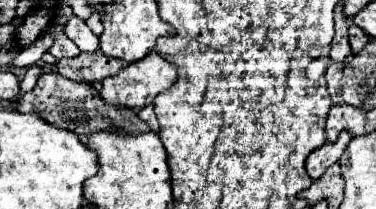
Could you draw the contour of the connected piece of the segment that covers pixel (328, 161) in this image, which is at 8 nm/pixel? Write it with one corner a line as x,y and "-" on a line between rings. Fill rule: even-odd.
343,130
343,132
339,134
337,142
325,142
325,144
319,146
317,150
313,150
313,152
309,154
307,162
305,162
307,174
309,174
313,180
319,178
331,164
335,164
335,162
343,156
343,150
345,150
345,146
349,144
349,138
351,138
351,134

